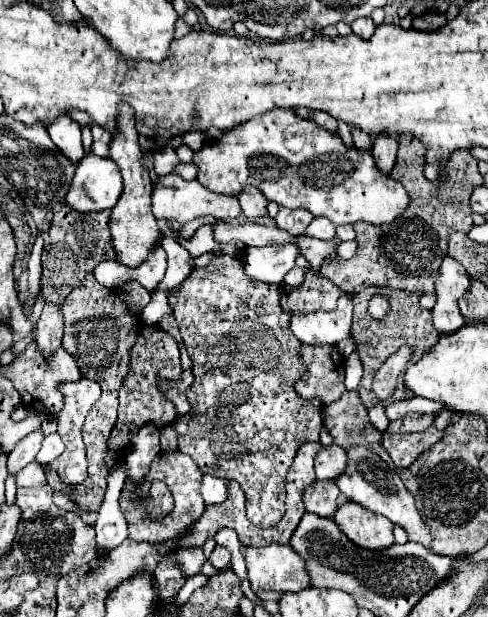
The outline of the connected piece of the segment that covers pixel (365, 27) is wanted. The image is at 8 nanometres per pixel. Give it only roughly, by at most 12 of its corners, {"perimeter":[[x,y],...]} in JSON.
{"perimeter":[[361,17],[351,25],[353,33],[369,39],[375,31],[371,17]]}

